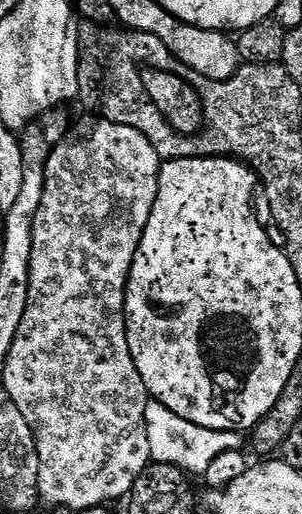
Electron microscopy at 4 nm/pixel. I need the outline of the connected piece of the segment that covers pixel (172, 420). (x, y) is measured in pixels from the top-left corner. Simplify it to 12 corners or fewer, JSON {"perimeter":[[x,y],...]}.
{"perimeter":[[154,400],[146,406],[151,459],[206,475],[240,431],[201,428]]}

